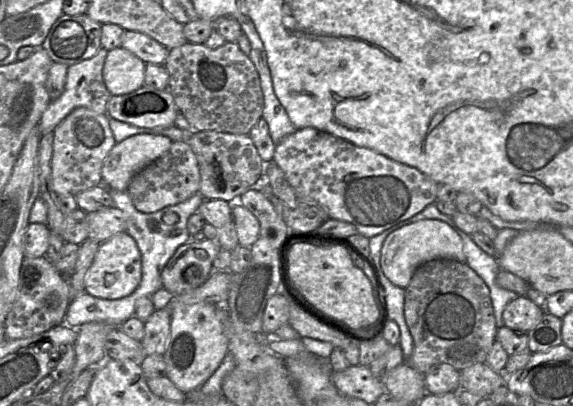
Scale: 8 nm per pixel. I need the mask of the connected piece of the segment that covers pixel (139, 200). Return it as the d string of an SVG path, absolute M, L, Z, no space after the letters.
M173 141L163 156L134 175L126 191L138 211L152 213L188 200L199 192L199 187L198 162L191 147L186 141Z

